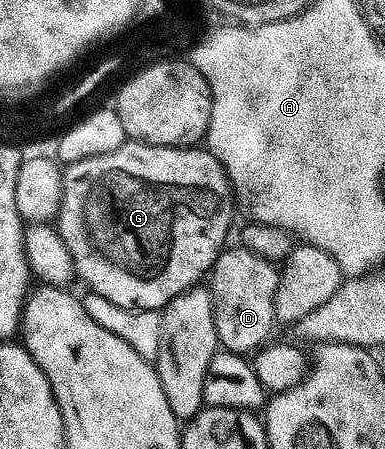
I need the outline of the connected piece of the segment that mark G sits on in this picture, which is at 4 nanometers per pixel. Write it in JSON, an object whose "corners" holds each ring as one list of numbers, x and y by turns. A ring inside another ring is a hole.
{"corners":[[128,141,116,153,108,153,100,157,85,159,79,163,71,163,65,168,62,180,62,207,58,210,56,230,62,236,64,245,68,245,68,253,72,253,74,269,79,280,90,286,95,295,104,297,104,301,112,301,112,305,120,305,120,309,129,311,162,311,170,306,176,297,186,291,193,291,198,283,213,272,214,262,227,250,226,238,234,227,234,211,236,212,236,196,234,188,225,169,216,161,216,157,205,149,183,149,180,147,154,147,151,143]]}

